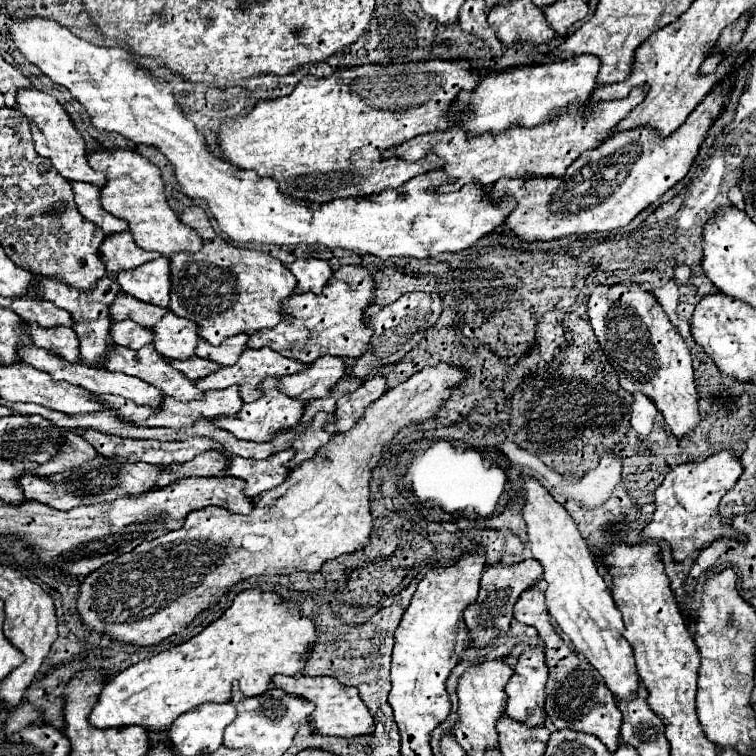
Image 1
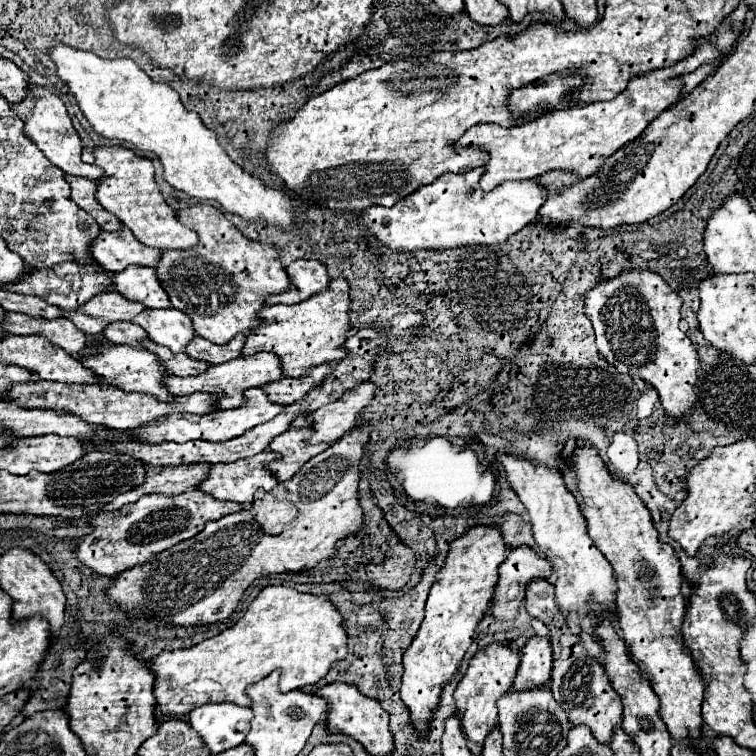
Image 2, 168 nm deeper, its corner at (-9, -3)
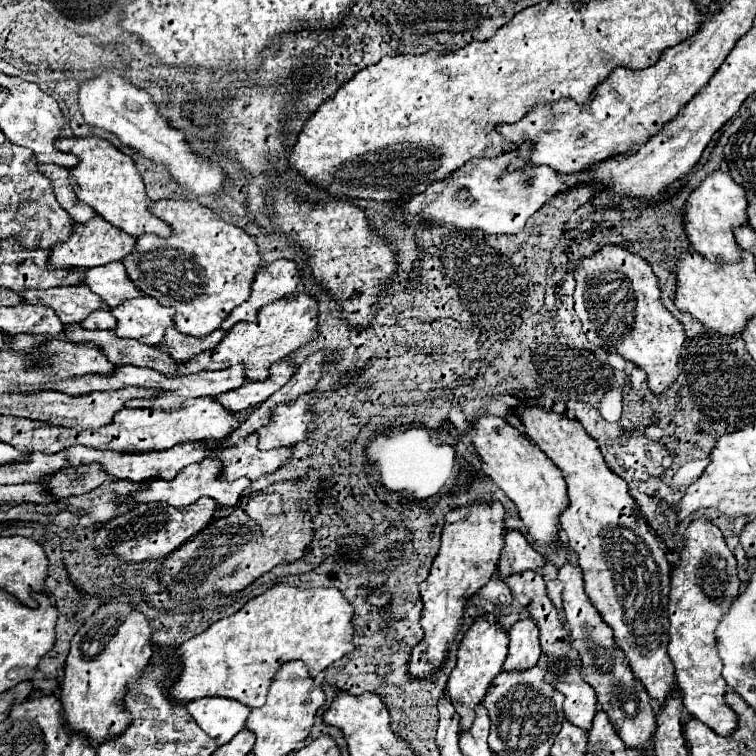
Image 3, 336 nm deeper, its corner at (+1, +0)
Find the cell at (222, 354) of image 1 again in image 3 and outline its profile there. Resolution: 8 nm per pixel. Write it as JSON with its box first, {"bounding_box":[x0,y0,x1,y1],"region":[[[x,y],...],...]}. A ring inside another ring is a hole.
{"bounding_box":[158,328,226,362],"region":[[[168,328],[166,336],[164,336],[164,344],[158,344],[158,348],[162,348],[164,352],[168,352],[176,362],[188,362],[194,356],[216,348],[222,342],[224,334],[226,332],[222,328],[218,328],[216,332],[212,332],[204,340],[198,340],[194,336],[178,332],[176,328]]]}

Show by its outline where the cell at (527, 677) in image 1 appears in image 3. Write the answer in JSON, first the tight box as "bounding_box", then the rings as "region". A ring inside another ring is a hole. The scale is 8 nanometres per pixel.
{"bounding_box":[504,618,542,672],"region":[[[524,618],[524,620],[518,620],[508,630],[508,636],[510,636],[510,648],[504,662],[504,670],[522,672],[532,668],[542,654],[540,642],[538,642],[538,626],[532,622],[532,618]]]}

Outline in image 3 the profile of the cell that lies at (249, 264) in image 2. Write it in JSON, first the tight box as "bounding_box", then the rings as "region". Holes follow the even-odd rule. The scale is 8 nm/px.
{"bounding_box":[124,200,260,338],"region":[[[158,200],[150,204],[150,210],[164,222],[168,222],[174,230],[172,238],[156,238],[156,236],[142,236],[136,242],[136,252],[124,260],[128,268],[128,276],[136,280],[136,286],[154,296],[162,306],[172,306],[176,310],[174,324],[180,332],[196,338],[204,338],[216,328],[220,328],[222,320],[250,296],[250,288],[254,282],[256,272],[260,270],[260,252],[256,242],[238,226],[224,222],[214,210],[198,204],[196,200]]]}

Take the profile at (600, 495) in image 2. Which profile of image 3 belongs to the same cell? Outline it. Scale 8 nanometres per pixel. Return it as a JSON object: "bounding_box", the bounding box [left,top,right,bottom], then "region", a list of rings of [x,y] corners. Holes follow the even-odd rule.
{"bounding_box":[518,406,678,706],"region":[[[522,406],[518,410],[522,424],[526,426],[526,434],[532,442],[546,452],[546,456],[562,470],[562,476],[568,486],[568,508],[560,516],[560,526],[566,534],[566,544],[570,550],[578,554],[580,568],[584,572],[586,594],[600,612],[602,620],[614,630],[614,642],[624,652],[634,676],[644,684],[650,698],[656,698],[660,706],[664,706],[666,696],[674,690],[678,692],[674,664],[668,656],[668,592],[670,592],[670,564],[660,546],[658,536],[646,524],[640,514],[638,504],[628,492],[628,484],[614,474],[606,464],[598,450],[596,440],[592,440],[578,420],[570,420],[566,416],[558,416],[554,412],[546,412],[540,406]]]}

